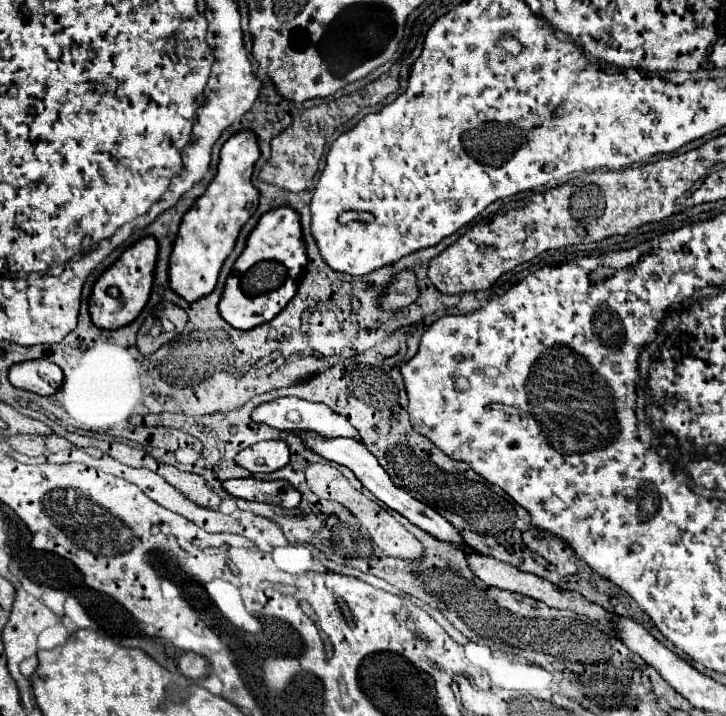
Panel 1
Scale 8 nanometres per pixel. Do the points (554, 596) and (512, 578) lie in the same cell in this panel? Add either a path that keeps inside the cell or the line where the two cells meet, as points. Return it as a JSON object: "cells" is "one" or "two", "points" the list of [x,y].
{"cells":"one","points":[[533,585]]}

